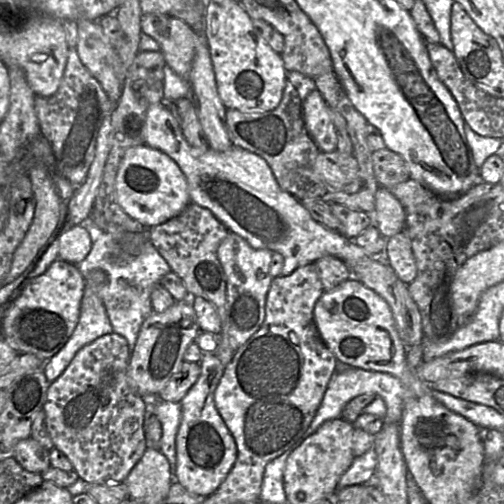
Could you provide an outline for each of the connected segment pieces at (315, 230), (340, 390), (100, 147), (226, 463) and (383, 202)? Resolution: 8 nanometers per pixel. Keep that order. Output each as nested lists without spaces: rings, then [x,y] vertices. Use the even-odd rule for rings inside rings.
[[[164,101],[149,106],[145,117],[144,140],[148,146],[170,156],[185,175],[191,202],[209,209],[229,231],[244,238],[255,249],[268,249],[284,257],[281,276],[298,267],[315,263],[324,256],[343,260],[356,278],[380,295],[390,306],[401,339],[405,329],[403,305],[395,292],[392,270],[379,260],[381,254],[369,256],[353,239],[331,231],[315,221],[295,196],[278,185],[267,162],[257,154],[232,146],[226,151],[197,149],[185,139],[180,123],[170,105]]]
[[[351,368],[343,372],[336,371],[331,377],[321,405],[310,427],[306,431],[306,436],[308,437],[316,432],[324,422],[340,418],[346,404],[353,398],[364,394],[375,395],[377,398],[381,398],[385,401],[387,412],[383,419],[384,424],[400,423],[404,408],[404,386],[400,380],[393,375],[383,372]]]
[[[111,115],[103,121],[96,141],[94,160],[84,181],[76,186],[72,197],[67,202],[70,227],[80,224],[89,217],[103,168],[111,146]]]
[[[203,352],[201,373],[196,383],[180,401],[181,422],[176,436],[176,469],[174,482],[188,492],[208,497],[226,479],[237,459],[237,447],[214,402],[215,390],[225,366],[211,352]]]
[[[379,187],[375,195],[374,222],[385,238],[404,230],[407,212],[388,188]]]

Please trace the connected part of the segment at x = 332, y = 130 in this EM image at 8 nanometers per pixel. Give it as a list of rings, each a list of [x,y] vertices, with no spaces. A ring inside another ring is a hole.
[[[318,90],[302,100],[302,110],[306,129],[318,148],[324,152],[335,151],[339,134],[331,120],[330,108]]]

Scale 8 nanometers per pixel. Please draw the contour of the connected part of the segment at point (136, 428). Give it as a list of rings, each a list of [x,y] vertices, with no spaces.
[[[115,332],[103,335],[81,348],[64,372],[56,380],[51,382],[47,391],[46,402],[42,410],[45,413],[47,431],[51,437],[54,448],[60,450],[66,455],[73,466],[73,470],[77,472],[78,477],[89,484],[104,485],[124,482],[130,471],[137,464],[147,449],[144,432],[145,402],[143,397],[133,390],[127,381],[127,367],[129,364],[130,355],[131,350],[128,346],[127,340],[123,336]]]

